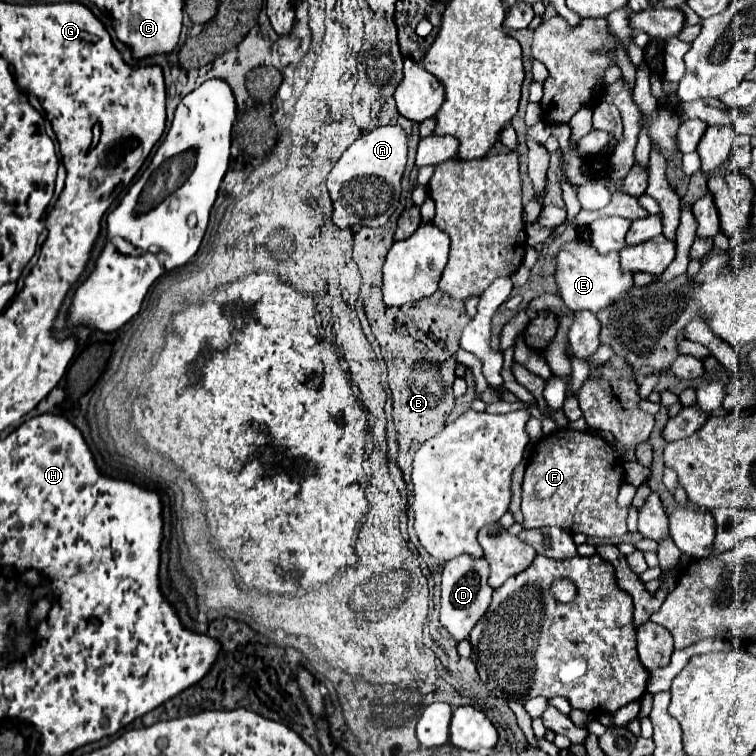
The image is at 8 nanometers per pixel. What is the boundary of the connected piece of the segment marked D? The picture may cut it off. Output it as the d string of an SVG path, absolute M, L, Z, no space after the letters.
M458 556L444 564L442 568L442 594L440 594L440 626L452 636L454 642L466 640L476 626L476 622L484 616L486 608L492 600L492 588L488 586L486 560L470 560L470 556Z

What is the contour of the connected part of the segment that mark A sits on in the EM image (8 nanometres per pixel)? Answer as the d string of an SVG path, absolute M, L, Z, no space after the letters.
M380 126L352 142L328 174L326 188L332 200L332 222L338 228L354 224L378 228L388 222L400 204L400 178L406 168L406 132L398 126Z

